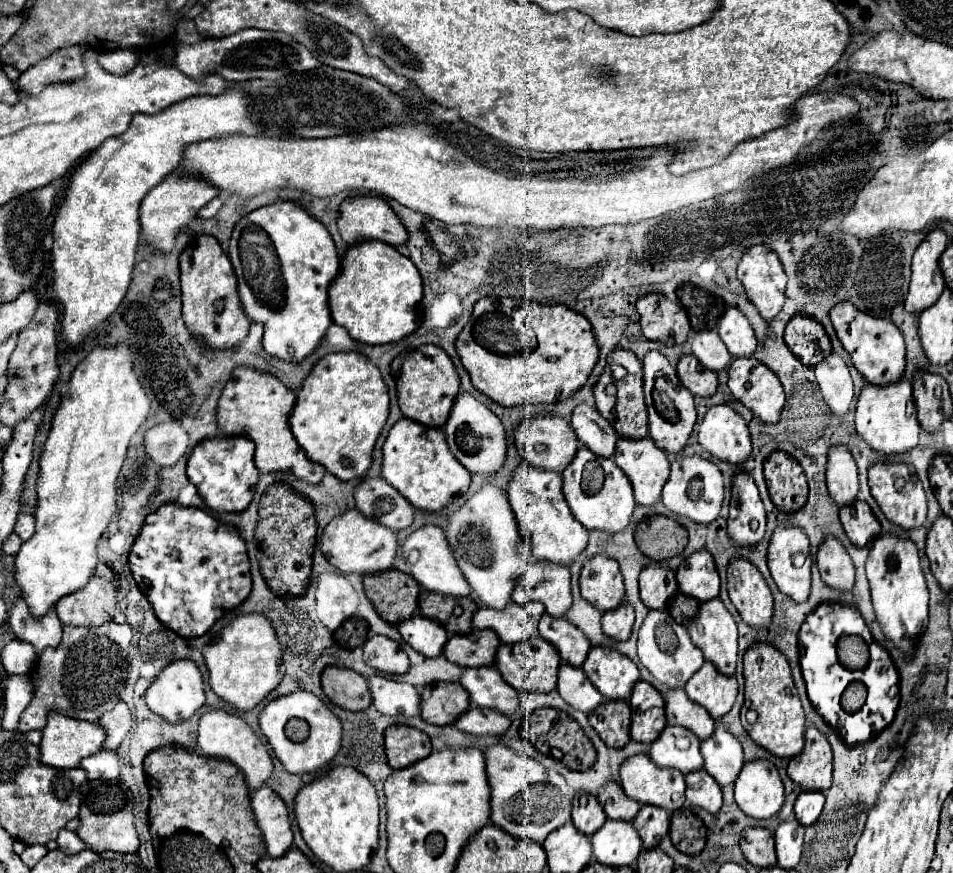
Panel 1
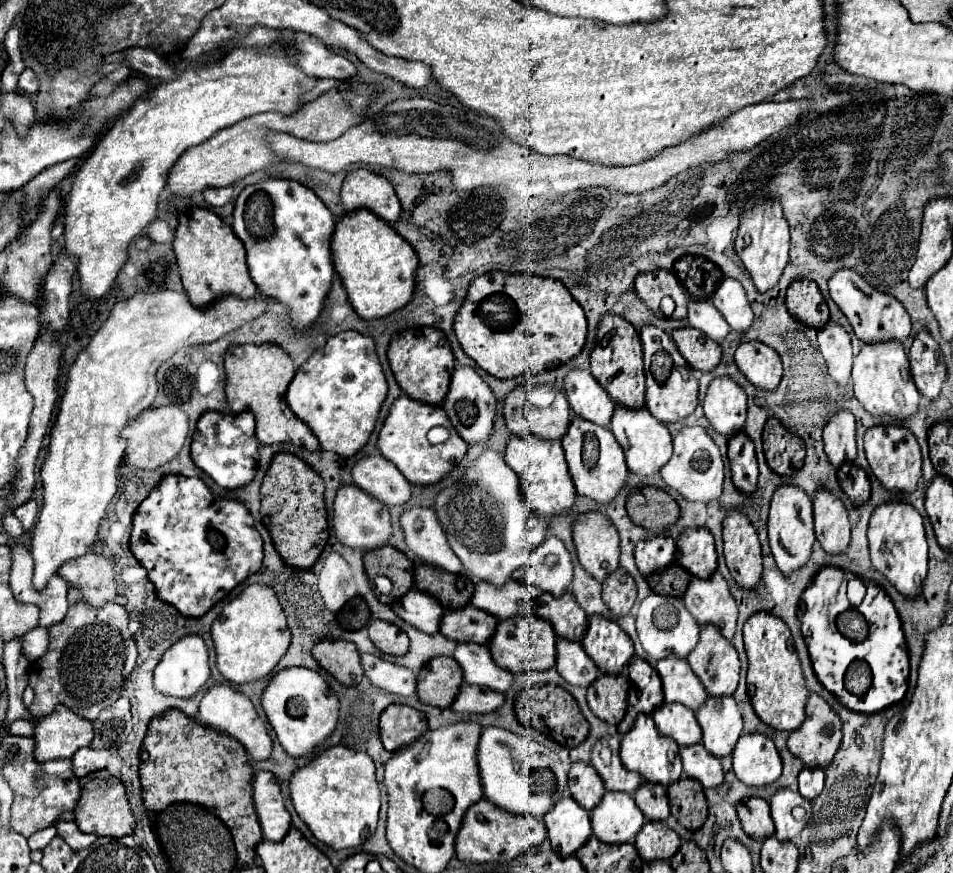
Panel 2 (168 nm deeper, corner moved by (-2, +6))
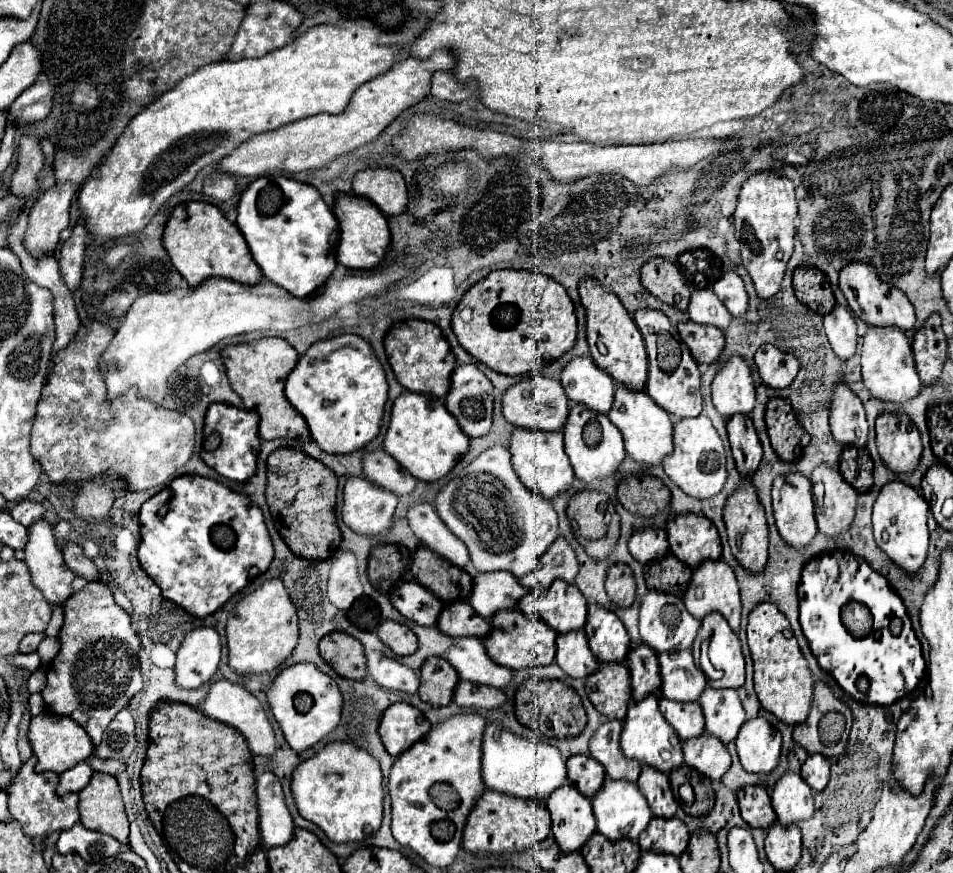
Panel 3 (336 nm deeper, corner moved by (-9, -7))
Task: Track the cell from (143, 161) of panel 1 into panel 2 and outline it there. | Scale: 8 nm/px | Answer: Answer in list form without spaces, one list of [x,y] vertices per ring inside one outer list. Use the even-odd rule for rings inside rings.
[[[235,49],[235,53],[223,57],[223,65],[195,69],[195,73],[181,73],[175,81],[155,87],[147,101],[139,99],[133,109],[127,111],[127,117],[121,117],[97,141],[91,155],[81,161],[65,203],[65,251],[71,257],[77,257],[77,275],[83,297],[101,299],[109,293],[129,257],[129,243],[139,237],[147,223],[155,217],[157,199],[165,187],[169,169],[189,147],[201,145],[217,131],[257,113],[271,111],[291,115],[295,109],[299,109],[299,95],[303,95],[307,89],[313,89],[313,83],[313,77],[303,75],[299,69],[295,69],[295,65],[283,61],[283,57],[267,57],[261,53],[247,53],[247,49]]]

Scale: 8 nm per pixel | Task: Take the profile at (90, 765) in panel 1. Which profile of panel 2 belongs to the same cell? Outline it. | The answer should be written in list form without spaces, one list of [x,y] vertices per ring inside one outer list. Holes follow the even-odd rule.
[[[83,747],[73,755],[73,769],[77,777],[85,777],[89,773],[101,771],[107,767],[107,761],[111,757],[109,749],[91,749],[91,747]]]

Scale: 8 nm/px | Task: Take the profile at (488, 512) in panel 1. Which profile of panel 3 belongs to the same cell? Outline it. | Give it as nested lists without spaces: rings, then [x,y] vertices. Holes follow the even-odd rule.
[[[492,446],[476,456],[436,496],[436,512],[470,552],[478,572],[508,570],[516,578],[534,572],[538,558],[558,538],[558,516],[550,500],[522,486],[512,468],[512,454],[504,446]]]

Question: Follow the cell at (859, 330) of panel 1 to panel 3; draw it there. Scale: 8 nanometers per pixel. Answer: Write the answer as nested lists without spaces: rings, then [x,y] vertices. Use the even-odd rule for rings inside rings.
[[[850,262],[840,270],[840,290],[844,292],[852,312],[862,318],[870,326],[900,326],[902,330],[910,330],[916,324],[914,306],[910,304],[908,296],[882,282],[876,268],[870,262]]]

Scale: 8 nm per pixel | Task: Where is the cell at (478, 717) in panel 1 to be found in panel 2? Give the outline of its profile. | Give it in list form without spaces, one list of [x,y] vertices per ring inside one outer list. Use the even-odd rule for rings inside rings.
[[[463,685],[459,695],[455,697],[451,709],[455,713],[491,713],[497,711],[505,703],[501,693],[489,689],[475,689],[473,685]]]

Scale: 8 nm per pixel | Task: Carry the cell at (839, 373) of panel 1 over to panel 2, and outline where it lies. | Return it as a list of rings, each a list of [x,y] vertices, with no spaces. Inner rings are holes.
[[[829,321],[819,331],[819,349],[827,361],[829,377],[839,385],[847,387],[851,381],[851,367],[853,367],[853,353],[851,353],[851,339],[843,331],[843,327]]]

